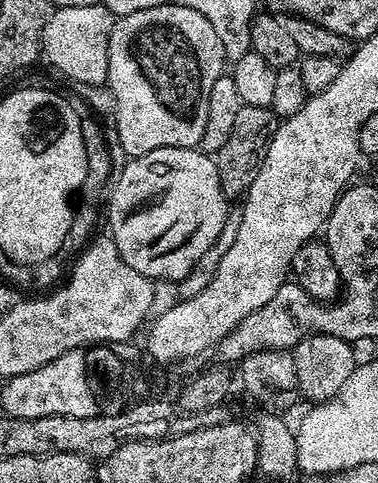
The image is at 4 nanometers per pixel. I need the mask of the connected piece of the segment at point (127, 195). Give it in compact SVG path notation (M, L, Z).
M157 147L157 151L149 151L140 157L132 157L127 161L124 169L114 178L110 189L111 198L108 201L106 198L105 201L105 221L107 217L107 225L111 228L109 236L115 242L121 259L125 259L125 263L129 263L129 267L133 267L133 271L137 271L141 275L152 279L160 277L163 281L178 283L185 275L189 275L193 263L197 263L197 259L201 259L201 255L205 255L205 251L209 251L209 247L213 247L216 239L228 228L227 205L229 205L229 198L221 191L221 179L217 175L215 158L212 154L204 153L202 148L199 147L193 149L186 149L185 147Z

